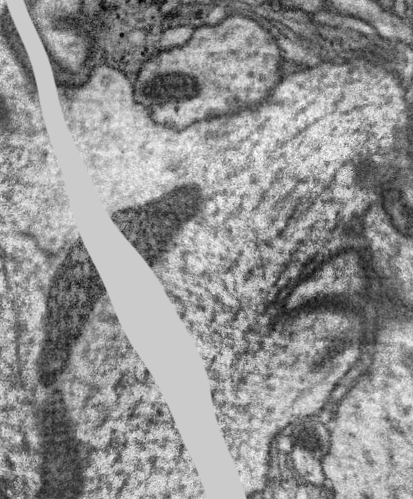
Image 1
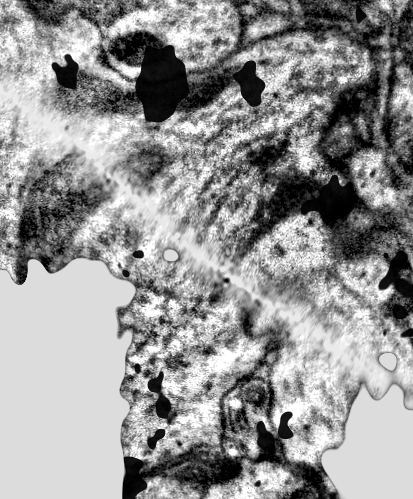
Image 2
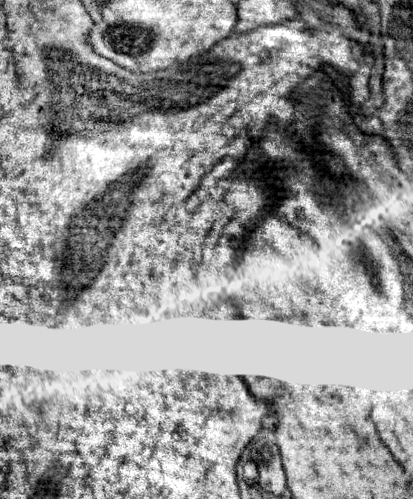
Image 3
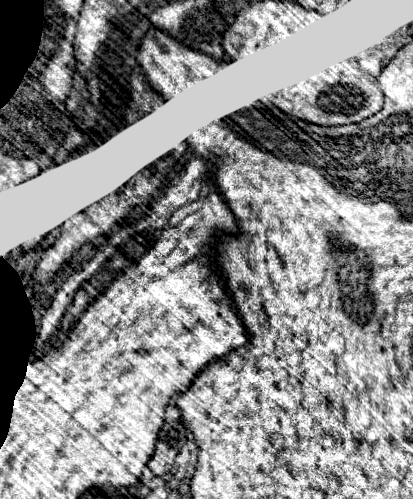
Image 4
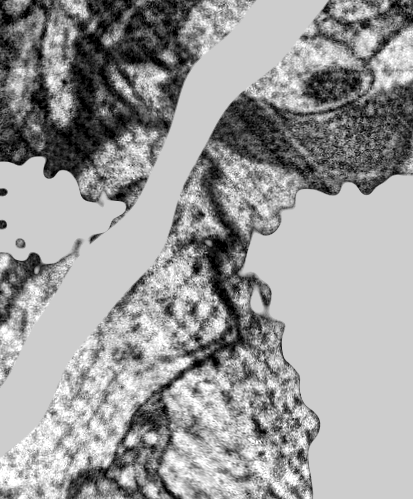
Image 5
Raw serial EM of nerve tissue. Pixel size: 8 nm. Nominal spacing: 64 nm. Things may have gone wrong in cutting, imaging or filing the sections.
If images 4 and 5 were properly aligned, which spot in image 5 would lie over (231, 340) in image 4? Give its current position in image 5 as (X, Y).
(216, 334)

